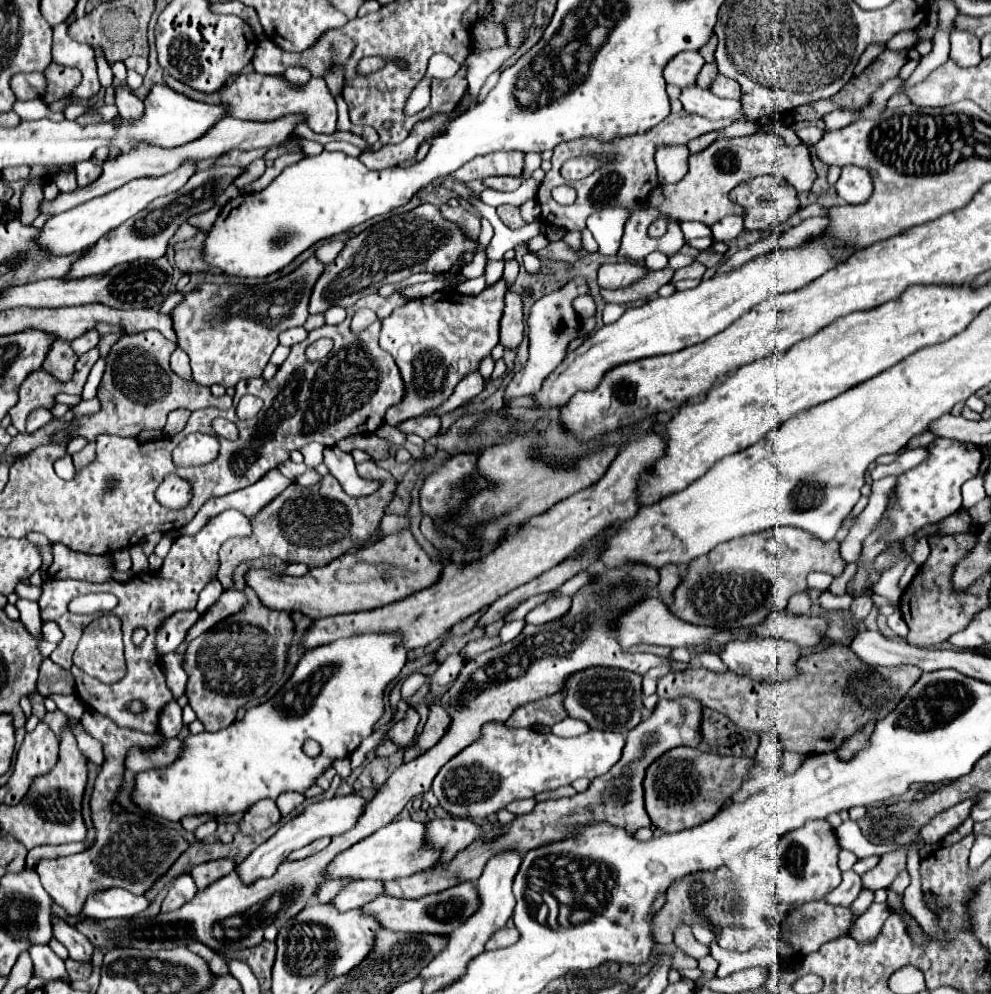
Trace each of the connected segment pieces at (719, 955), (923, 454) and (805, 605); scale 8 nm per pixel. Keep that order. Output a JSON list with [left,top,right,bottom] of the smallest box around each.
[[705,920,761,978],[871,446,927,480],[787,592,811,615]]

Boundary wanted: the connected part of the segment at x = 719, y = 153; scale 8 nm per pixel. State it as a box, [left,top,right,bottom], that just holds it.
[653,134,815,226]

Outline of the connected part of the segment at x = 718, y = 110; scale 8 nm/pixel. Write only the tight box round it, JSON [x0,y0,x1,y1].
[679,86,747,122]

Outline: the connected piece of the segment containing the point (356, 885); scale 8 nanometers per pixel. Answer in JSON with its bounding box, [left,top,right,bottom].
[329,880,383,912]

